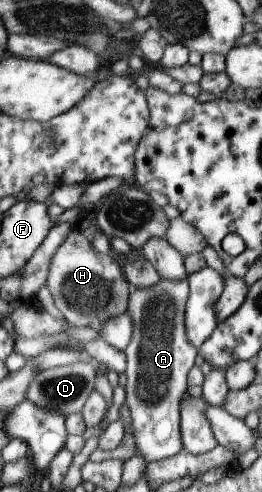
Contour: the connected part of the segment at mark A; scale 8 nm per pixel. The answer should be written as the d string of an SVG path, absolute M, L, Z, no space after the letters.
M160 278L156 286L150 288L133 288L128 296L126 306L132 322L134 332L131 340L124 345L127 367L125 374L126 390L125 398L130 410L130 430L136 444L136 454L144 456L146 465L160 459L172 458L183 450L182 432L180 432L180 403L184 394L187 393L186 379L188 372L195 364L199 350L192 346L186 338L186 324L184 324L184 312L188 302L189 284L187 278L181 280L166 280Z

